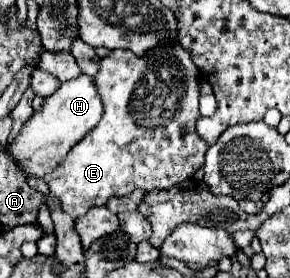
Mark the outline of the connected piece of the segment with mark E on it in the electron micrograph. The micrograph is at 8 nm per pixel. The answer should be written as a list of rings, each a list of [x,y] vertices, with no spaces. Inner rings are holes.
[[[174,43],[172,47],[158,47],[150,55],[136,57],[132,51],[114,49],[108,57],[100,61],[100,71],[96,73],[96,85],[104,97],[102,121],[76,143],[66,159],[48,175],[44,181],[52,197],[60,201],[60,209],[72,219],[78,219],[94,205],[104,205],[112,197],[124,197],[134,189],[168,189],[192,177],[192,173],[202,167],[208,143],[196,133],[198,113],[198,81],[200,71],[192,63],[188,51]]]

